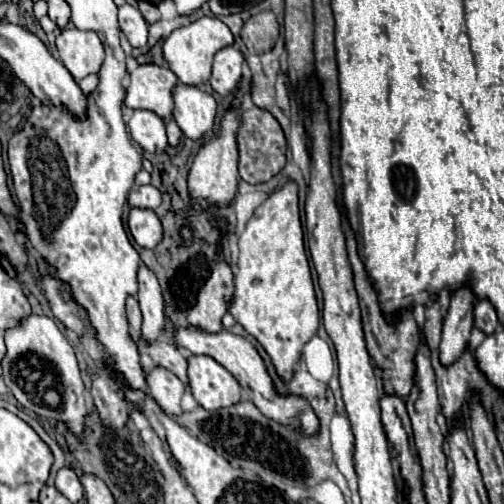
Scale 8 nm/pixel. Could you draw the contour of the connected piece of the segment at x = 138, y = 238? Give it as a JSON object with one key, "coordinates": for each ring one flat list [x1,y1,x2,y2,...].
{"coordinates":[[133,207,131,213,129,213,127,225,129,225,129,231,131,231,131,235,133,235,133,239,139,247,153,249,163,239,161,221,159,221,157,213,151,211,151,209]]}

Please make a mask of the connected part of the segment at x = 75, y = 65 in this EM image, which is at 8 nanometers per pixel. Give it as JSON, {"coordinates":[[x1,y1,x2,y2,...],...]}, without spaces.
{"coordinates":[[75,27,61,31,57,37,57,51,61,63,67,67,75,81,97,73,101,59,105,57,99,37,93,31,79,31]]}

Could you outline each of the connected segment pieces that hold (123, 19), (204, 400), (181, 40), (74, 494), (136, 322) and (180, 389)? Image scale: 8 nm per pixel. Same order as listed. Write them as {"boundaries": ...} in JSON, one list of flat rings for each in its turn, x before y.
{"boundaries":[[[125,3,119,7,119,27,123,35,129,39,131,47,147,45,147,23,137,7]],[[191,355,187,359,187,377,191,395,207,411,231,407,241,399,237,379,213,357]],[[201,17,195,23,173,31,163,43,163,55,169,69,179,77,181,83,203,85,211,77,211,63,213,63,215,53,229,45,233,45,233,35,229,27,225,27,225,23,219,21,217,17]],[[63,467,63,469,57,471,55,487,57,487,71,503,77,503,77,501,83,497,83,485,81,485,79,477,75,475,75,471,69,469,69,467]],[[127,297,127,319,129,319,129,325,135,333,139,333,141,329,141,309,139,309,139,303,137,303,137,297]],[[153,365,151,369,145,371,145,381,147,381,151,397,163,407,165,413,169,413,169,415,183,413,179,407,179,401,185,393,185,385,177,379,177,375,173,375,165,367]]]}

